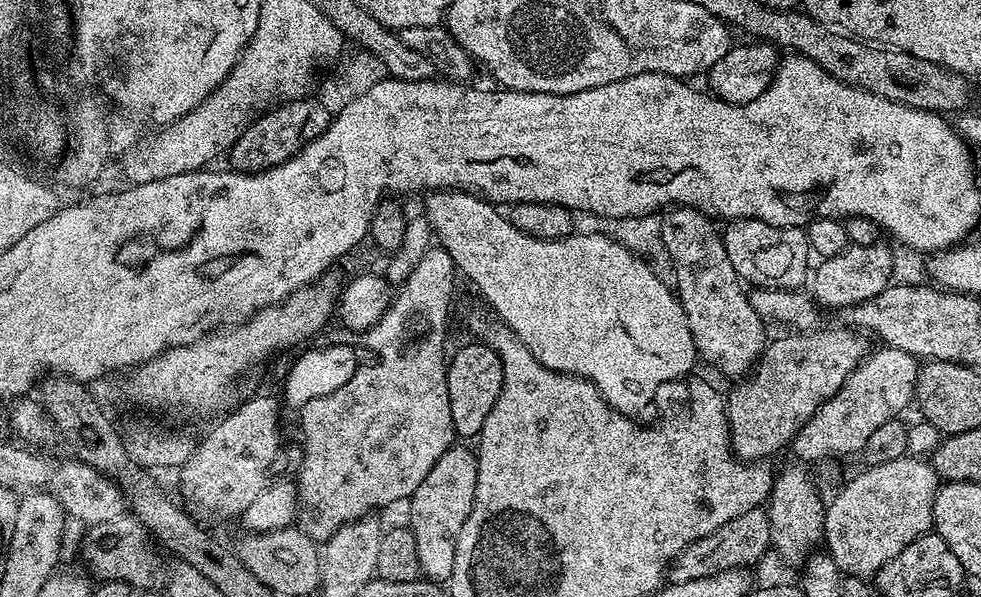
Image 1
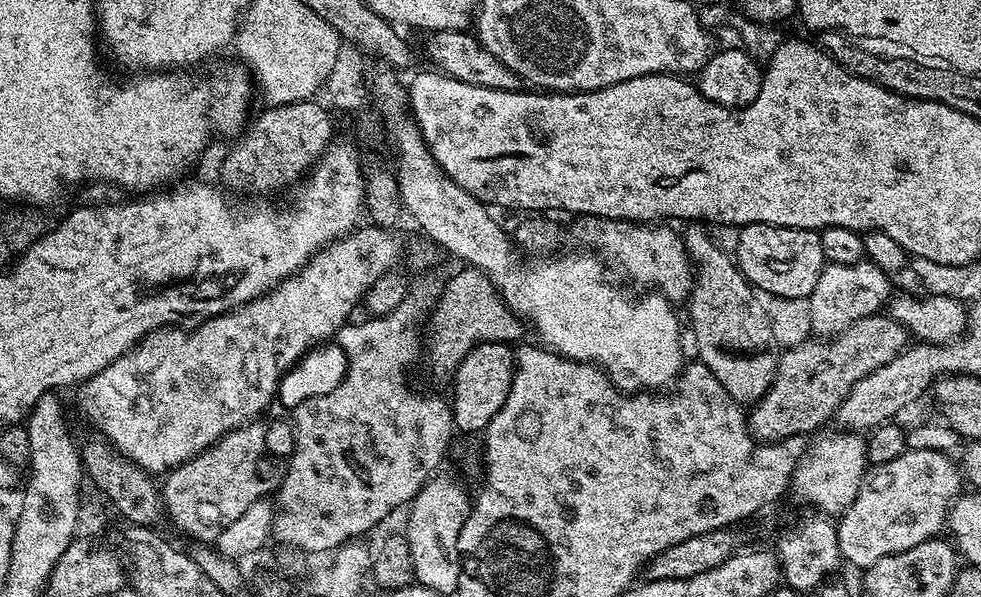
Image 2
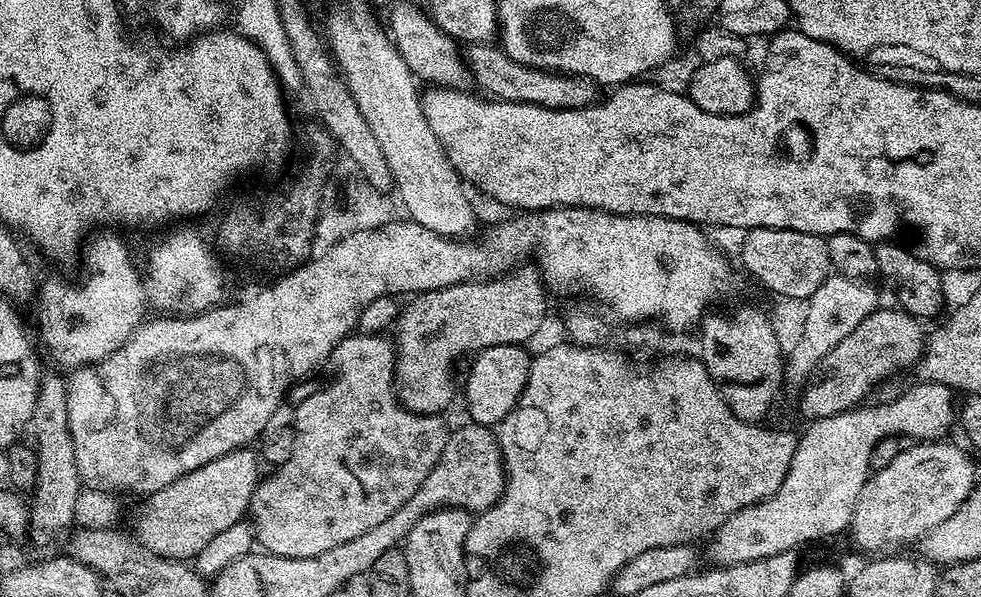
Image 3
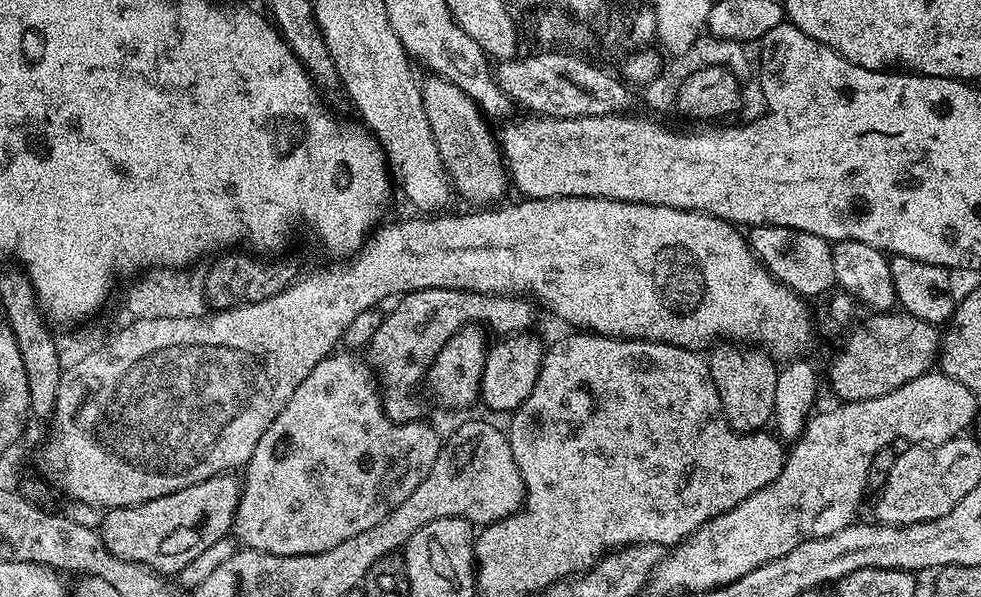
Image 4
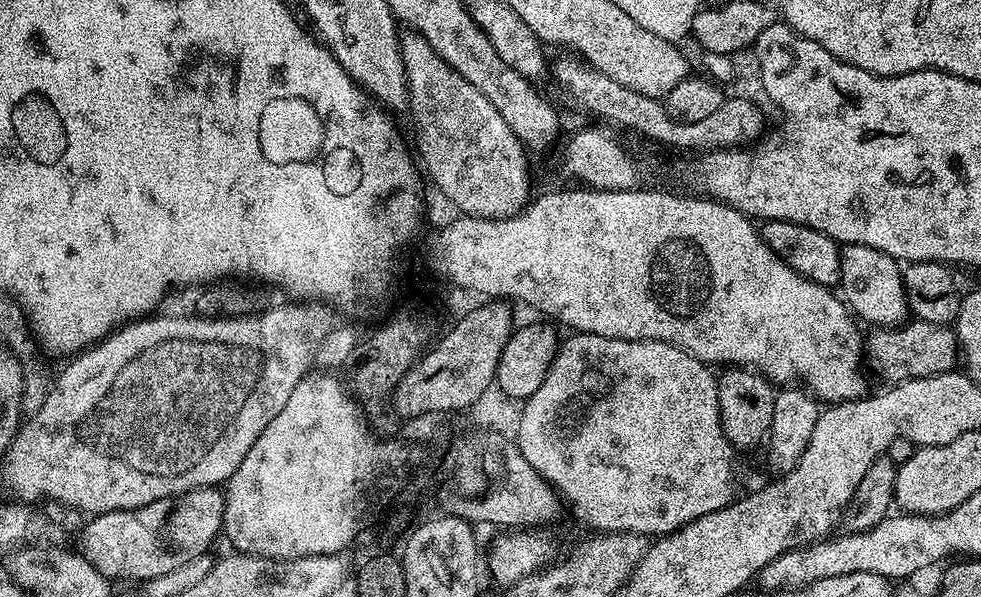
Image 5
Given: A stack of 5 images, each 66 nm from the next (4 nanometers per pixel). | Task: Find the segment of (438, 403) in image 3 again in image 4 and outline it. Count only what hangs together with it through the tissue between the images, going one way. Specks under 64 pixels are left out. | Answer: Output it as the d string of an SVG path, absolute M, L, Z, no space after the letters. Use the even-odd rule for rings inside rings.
M427 288L405 292L385 315L374 338L366 345L366 359L376 374L378 387L383 393L384 412L391 420L423 421L428 412L420 396L411 396L416 387L425 383L434 358L450 342L450 338L466 324L487 326L496 334L527 332L533 326L537 309L531 299L520 294L493 295L491 292L459 292L445 288Z

